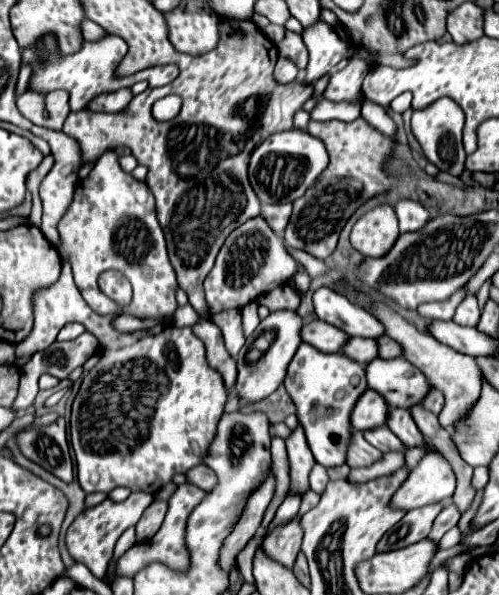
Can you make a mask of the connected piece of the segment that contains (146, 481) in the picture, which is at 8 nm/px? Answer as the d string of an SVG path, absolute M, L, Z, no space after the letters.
M63 262L63 272L59 280L47 288L37 290L31 302L35 316L33 334L17 346L17 354L45 350L56 341L60 329L69 322L81 322L85 330L99 340L101 360L83 374L81 388L73 400L71 410L71 444L77 458L77 478L87 494L109 494L117 486L153 492L153 488L171 482L175 474L187 472L189 468L201 464L201 458L209 450L209 442L213 442L215 438L217 422L227 400L227 390L221 374L207 364L205 346L191 328L175 328L171 324L163 324L147 332L125 334L115 330L113 320L117 318L117 314L101 316L85 304L73 282L71 266L67 262Z

